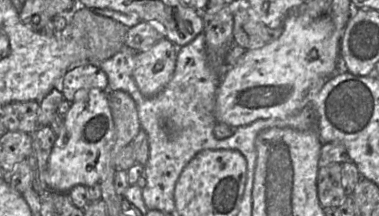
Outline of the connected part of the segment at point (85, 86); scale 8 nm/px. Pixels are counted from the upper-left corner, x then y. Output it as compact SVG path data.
M88 64L69 69L61 80L64 99L75 101L78 92L87 92L92 88L108 91L108 78L106 73L97 66Z

